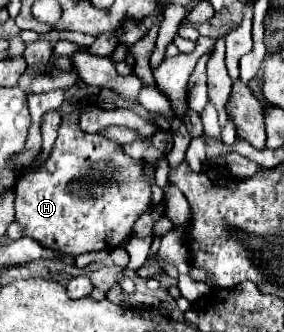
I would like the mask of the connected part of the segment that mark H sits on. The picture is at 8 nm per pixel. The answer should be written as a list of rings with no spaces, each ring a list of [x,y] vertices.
[[[76,109],[62,117],[58,137],[48,159],[36,167],[26,169],[16,179],[16,221],[24,225],[28,237],[74,257],[90,251],[116,249],[132,237],[134,223],[152,207],[152,191],[144,175],[146,165],[148,161],[126,155],[120,143],[110,141],[98,133],[84,133],[80,129],[80,111]]]

